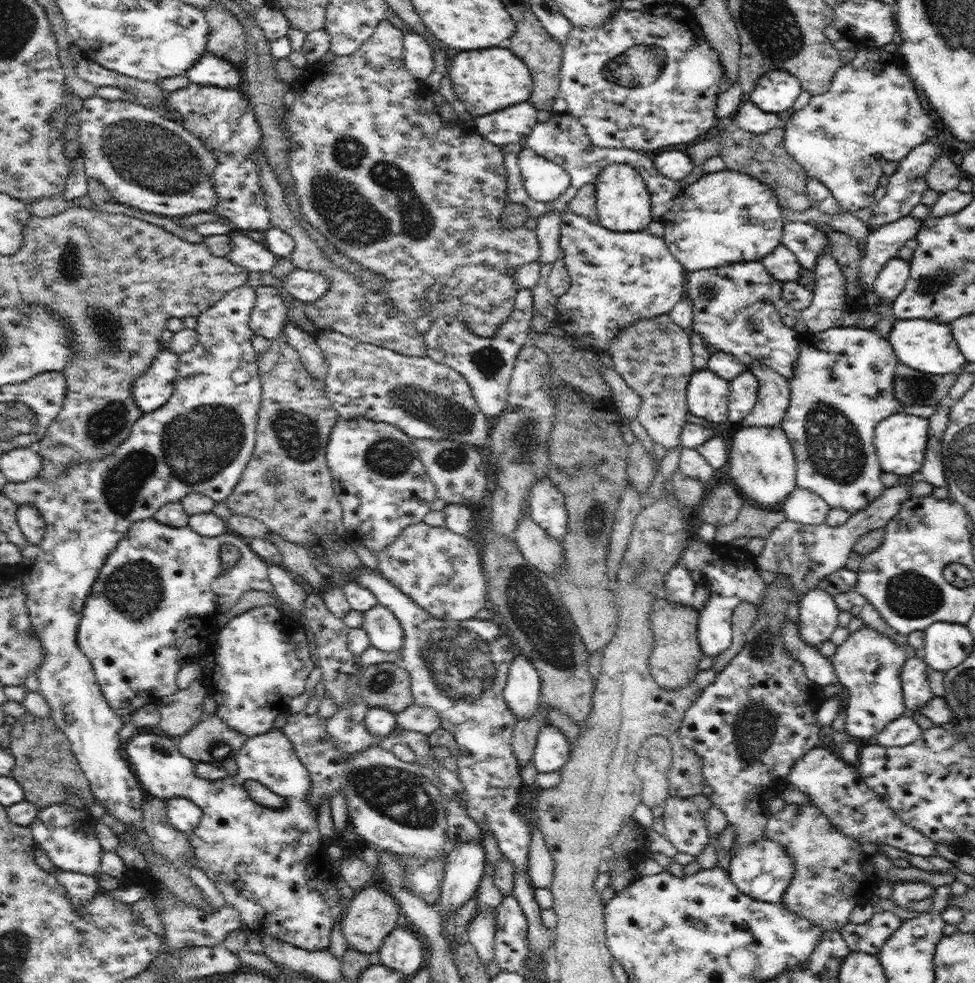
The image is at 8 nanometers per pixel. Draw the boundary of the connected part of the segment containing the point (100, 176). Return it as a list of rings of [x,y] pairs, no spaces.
[[[96,94],[84,100],[79,116],[79,152],[84,154],[86,174],[102,182],[114,201],[172,219],[214,211],[214,205],[218,205],[218,194],[212,186],[212,173],[218,166],[218,160],[212,148],[182,128],[182,124],[168,118],[158,108],[148,108],[138,102],[111,101]]]

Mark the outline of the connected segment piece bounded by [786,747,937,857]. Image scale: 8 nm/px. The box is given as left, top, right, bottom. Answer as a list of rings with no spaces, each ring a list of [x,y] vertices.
[[[814,748],[797,760],[790,773],[787,784],[792,784],[810,798],[810,803],[816,805],[822,813],[830,819],[832,825],[838,827],[838,831],[854,837],[864,837],[876,846],[879,842],[896,847],[910,855],[922,857],[936,857],[936,843],[924,836],[922,832],[914,830],[906,822],[899,820],[894,810],[886,806],[882,800],[864,783],[864,780],[856,770],[856,766],[840,760],[824,748]]]

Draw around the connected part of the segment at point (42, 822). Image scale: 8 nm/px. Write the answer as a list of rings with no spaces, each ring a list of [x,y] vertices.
[[[54,803],[38,811],[29,826],[34,842],[48,859],[49,867],[54,870],[78,872],[95,875],[101,871],[103,851],[96,836],[96,822],[88,808],[76,808],[72,805]]]

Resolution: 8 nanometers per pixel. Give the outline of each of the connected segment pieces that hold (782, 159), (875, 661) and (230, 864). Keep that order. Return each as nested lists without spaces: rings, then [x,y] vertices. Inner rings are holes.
[[[730,114],[716,121],[716,129],[722,133],[722,150],[719,155],[724,159],[726,169],[758,178],[773,190],[779,204],[790,210],[801,211],[811,206],[806,186],[808,176],[803,166],[786,152],[782,125],[764,134],[754,134],[737,126],[735,114]]]
[[[870,625],[849,634],[830,657],[840,684],[848,690],[846,732],[851,738],[877,736],[890,722],[907,714],[901,687],[900,670],[909,656],[908,650],[896,644],[896,639]]]
[[[273,729],[266,734],[260,734],[253,738],[247,738],[245,747],[240,751],[239,765],[240,769],[235,776],[227,776],[227,778],[218,778],[217,780],[207,780],[196,776],[196,768],[194,762],[190,761],[186,756],[183,756],[178,749],[178,746],[172,742],[170,736],[160,734],[148,734],[138,731],[132,738],[130,738],[123,746],[126,748],[126,756],[128,756],[128,762],[135,771],[137,780],[141,783],[142,789],[147,793],[148,797],[154,797],[162,800],[168,800],[170,798],[182,796],[187,800],[194,802],[202,809],[201,820],[198,826],[188,834],[190,839],[190,845],[194,848],[196,854],[196,865],[202,869],[206,875],[210,877],[210,880],[216,883],[216,886],[222,895],[224,895],[224,904],[230,907],[236,907],[238,913],[240,913],[240,919],[242,919],[243,928],[250,928],[252,931],[260,933],[271,934],[272,937],[280,939],[290,943],[291,945],[303,948],[304,950],[314,951],[323,950],[329,948],[330,939],[334,924],[340,916],[342,916],[342,895],[336,887],[335,875],[337,871],[332,869],[331,858],[327,854],[327,848],[329,846],[328,841],[322,839],[322,835],[318,828],[318,810],[305,800],[306,794],[309,794],[310,787],[310,772],[302,765],[302,762],[298,759],[292,742],[282,733],[282,730]],[[247,780],[258,781],[262,786],[265,786],[268,790],[274,794],[284,797],[286,799],[285,807],[269,808],[260,805],[258,802],[254,802],[246,790],[245,782]]]

